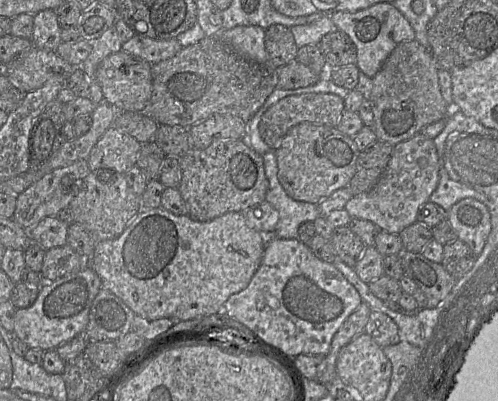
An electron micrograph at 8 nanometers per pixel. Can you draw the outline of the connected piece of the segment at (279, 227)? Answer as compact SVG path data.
M274 151L262 155L269 186L265 201L278 212L279 219L272 236L280 239L297 239L298 228L305 222L313 222L322 216L318 204L296 201L290 198L278 180L278 167Z

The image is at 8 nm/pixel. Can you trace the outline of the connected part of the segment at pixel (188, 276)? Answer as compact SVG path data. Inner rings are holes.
M162 208L142 209L127 226L121 235L114 239L97 242L91 256L91 268L101 279L102 289L109 290L120 298L137 316L148 319L169 318L178 321L191 320L197 317L205 317L223 310L227 299L245 289L255 272L260 266L266 236L250 228L242 212L229 212L210 221L195 221L188 214L175 215Z

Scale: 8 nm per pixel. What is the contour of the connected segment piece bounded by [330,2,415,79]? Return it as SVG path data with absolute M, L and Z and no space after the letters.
M380 2L354 13L336 12L330 15L330 19L340 32L351 39L356 48L356 66L371 79L399 44L415 39L414 29L408 20L390 2Z

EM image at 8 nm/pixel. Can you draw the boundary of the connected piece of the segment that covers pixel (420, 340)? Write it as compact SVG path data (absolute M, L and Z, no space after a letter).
M335 258L332 263L357 290L362 301L369 306L371 311L381 312L389 316L396 323L400 341L405 341L418 347L425 345L439 314L458 293L448 293L435 307L405 311L398 303L387 303L377 298L371 292L369 285L358 277L354 268L351 268L338 258Z

